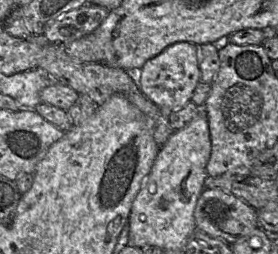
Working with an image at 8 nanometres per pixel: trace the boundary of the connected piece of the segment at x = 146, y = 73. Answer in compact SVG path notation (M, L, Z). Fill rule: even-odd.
M178 42L147 60L136 74L136 83L141 92L164 112L170 112L186 105L200 81L197 46L189 42Z

